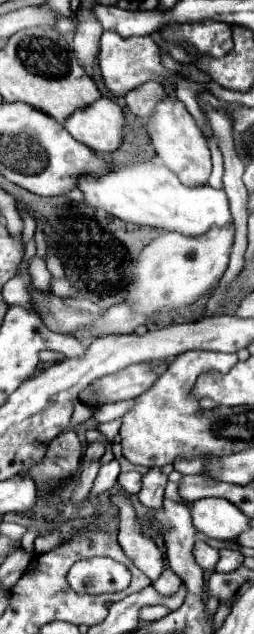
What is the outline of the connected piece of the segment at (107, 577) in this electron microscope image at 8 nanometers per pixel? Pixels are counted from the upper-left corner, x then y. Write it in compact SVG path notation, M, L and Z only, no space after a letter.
M92 557L74 563L66 575L68 585L76 593L100 595L100 593L116 593L124 591L130 585L130 571L108 559L108 557Z

